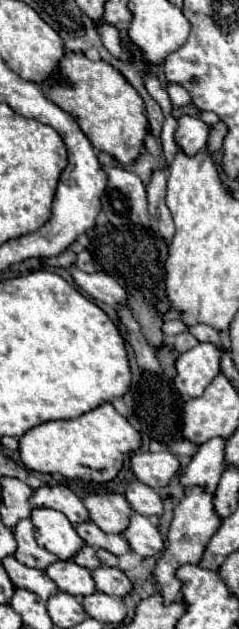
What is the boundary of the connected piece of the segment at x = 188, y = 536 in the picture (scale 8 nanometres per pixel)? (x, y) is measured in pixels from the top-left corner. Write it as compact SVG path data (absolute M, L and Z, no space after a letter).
M201 487L187 489L187 495L175 509L175 517L173 517L173 523L169 529L169 547L165 549L163 557L159 559L159 563L155 567L155 583L157 585L163 583L161 595L165 597L165 603L173 603L173 601L177 601L177 597L181 597L181 581L175 577L177 567L181 567L185 563L199 563L203 559L209 539L217 533L219 525L221 525L221 517L215 513L215 495L207 493Z

